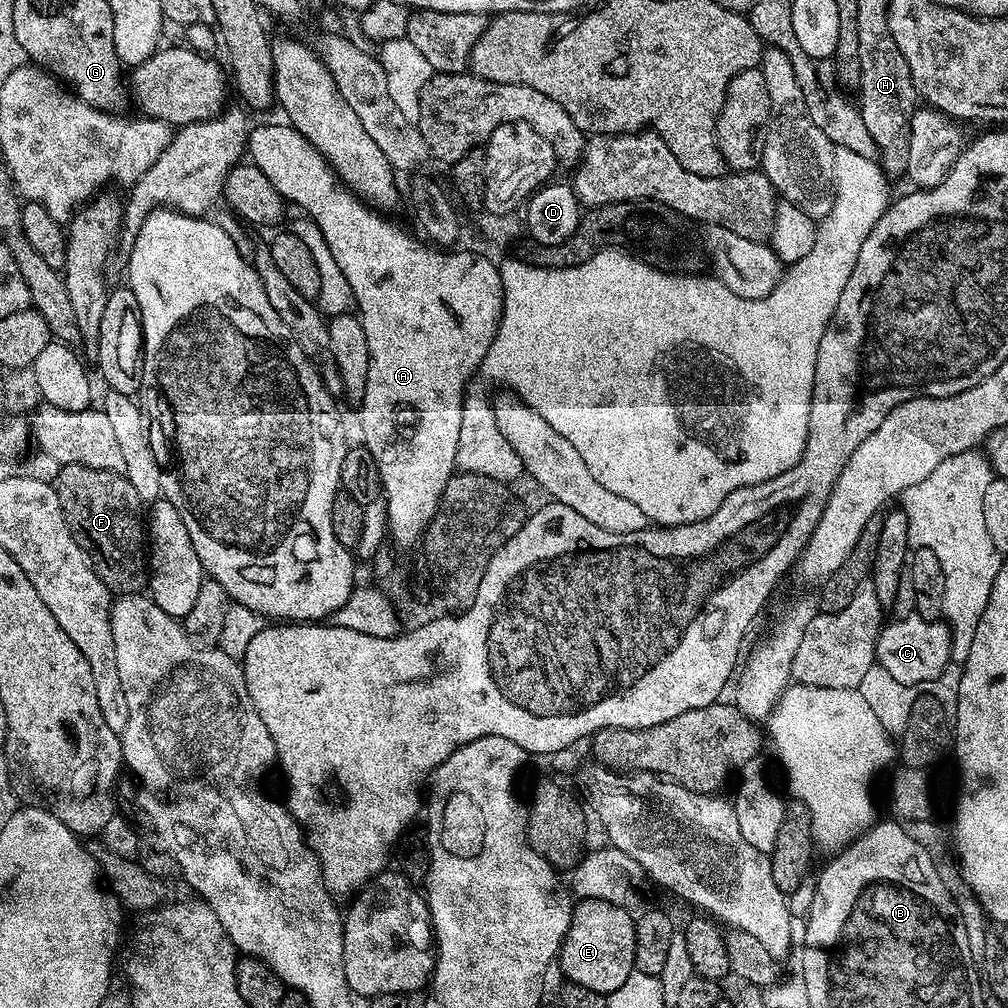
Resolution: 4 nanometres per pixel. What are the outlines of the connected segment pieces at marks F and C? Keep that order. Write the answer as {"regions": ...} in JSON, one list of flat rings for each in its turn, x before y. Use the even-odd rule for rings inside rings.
{"regions":[[[66,464,57,474,54,487,62,506,62,514,66,518,66,526,70,526,70,534,74,534,78,546,82,546,82,550,90,558,102,583,116,594,143,593,148,587,149,570,146,563,146,516,143,511,140,513,142,501,138,498,138,490,130,486,128,477,110,470,94,470,81,464]],[[913,615,901,620,893,619,892,624,885,623,876,636,876,664,885,668,895,681,906,685,928,686,939,679,952,658,952,630,943,619,927,620]]]}

